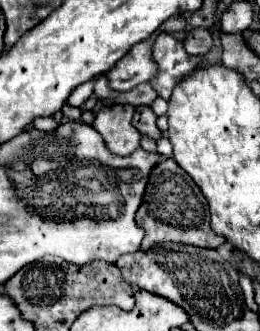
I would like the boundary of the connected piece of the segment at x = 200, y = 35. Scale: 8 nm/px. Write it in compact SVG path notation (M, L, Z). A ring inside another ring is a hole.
M194 28L188 30L186 40L184 40L184 48L190 54L206 54L212 46L212 38L208 38L208 30L206 28Z

